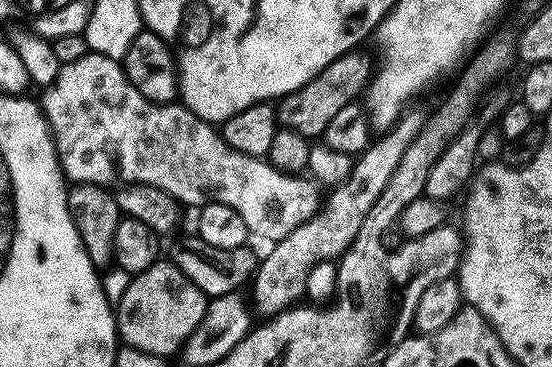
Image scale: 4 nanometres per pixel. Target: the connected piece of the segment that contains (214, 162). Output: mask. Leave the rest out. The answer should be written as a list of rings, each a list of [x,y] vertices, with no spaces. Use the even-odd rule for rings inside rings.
[[[89,53],[81,57],[81,61],[62,64],[58,77],[42,95],[41,110],[47,126],[51,128],[51,138],[55,141],[55,151],[59,155],[59,166],[72,184],[112,185],[120,181],[124,184],[147,183],[151,187],[168,191],[180,204],[192,203],[195,209],[204,203],[229,205],[229,209],[237,209],[237,213],[241,213],[252,236],[260,235],[270,241],[284,239],[292,229],[300,227],[320,210],[320,188],[310,178],[301,179],[305,177],[286,173],[258,155],[246,155],[233,149],[212,124],[206,123],[185,106],[151,103],[141,93],[137,93],[118,59]]]

